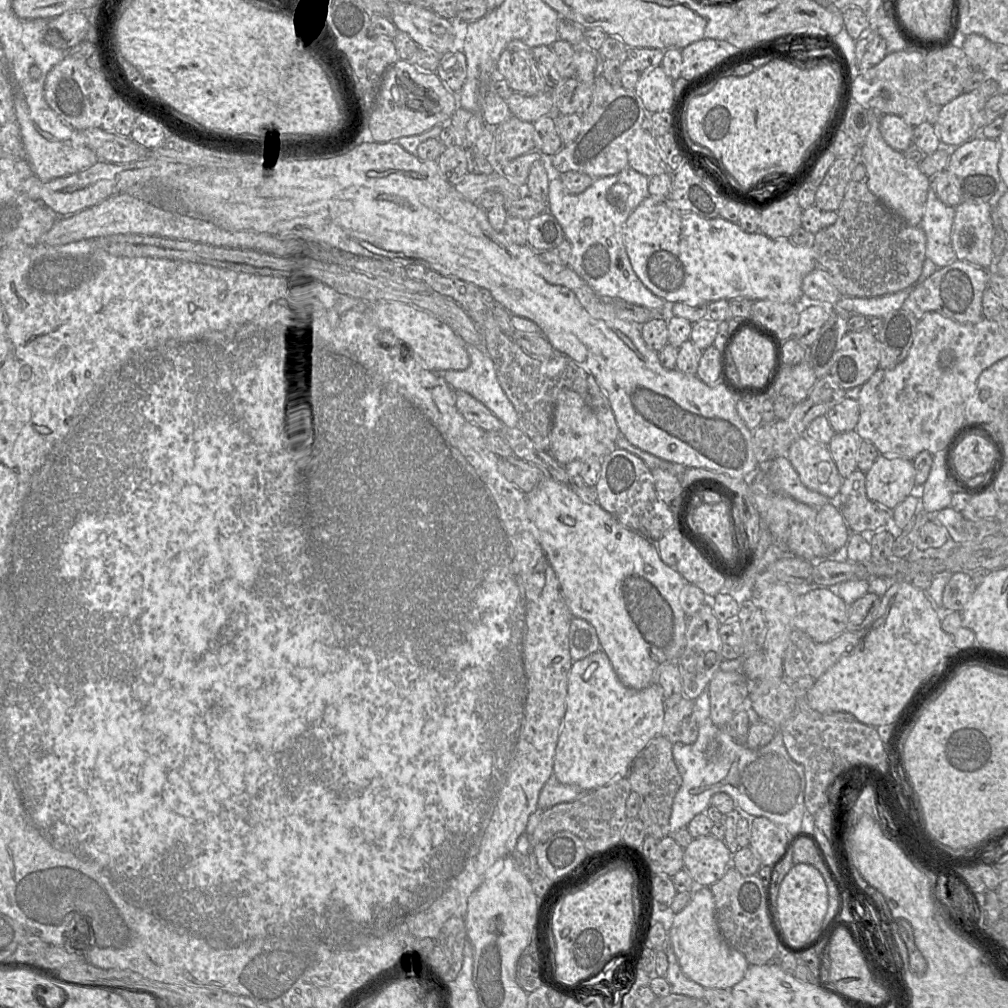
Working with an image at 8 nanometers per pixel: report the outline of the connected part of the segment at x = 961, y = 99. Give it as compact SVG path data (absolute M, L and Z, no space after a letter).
M977 91L964 92L942 106L933 124L941 143L959 146L979 136L986 99Z

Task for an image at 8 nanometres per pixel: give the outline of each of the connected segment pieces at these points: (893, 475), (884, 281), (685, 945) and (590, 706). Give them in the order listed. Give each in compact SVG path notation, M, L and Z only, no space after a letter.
M880 454L865 473L868 498L890 509L903 502L916 485L912 461Z
M858 164L853 171L852 178L846 188L843 200L836 211L837 220L834 224L822 229L815 234L813 247L815 251L816 269L823 269L833 278L833 284L843 297L879 297L886 294L901 291L917 281L922 272L922 267L926 256L926 236L920 227L912 226L898 217L894 212L887 208L868 188L866 172L862 164Z
M710 887L696 892L688 905L676 913L670 929L670 944L684 974L705 988L732 989L745 976L750 964L721 936Z
M601 649L573 661L568 674L566 711L554 755L553 777L562 784L575 786L583 791L593 790L615 779L626 778L638 754L651 739L661 735L664 717L662 689L652 684L642 690L625 686Z

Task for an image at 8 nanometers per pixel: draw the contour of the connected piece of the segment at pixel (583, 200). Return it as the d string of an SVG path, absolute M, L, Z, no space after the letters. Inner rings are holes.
M625 169L614 175L596 178L592 185L580 194L568 193L561 180L553 178L549 184L547 212L557 219L564 231L566 240L571 244L572 250L568 266L597 294L604 299L624 300L627 303L663 312L662 316L668 319L673 316L668 311L668 304L662 298L653 294L638 278L630 264L624 242L624 224L630 213L650 195L648 185L649 177L632 169ZM585 218L592 220L591 226L584 226L583 220Z

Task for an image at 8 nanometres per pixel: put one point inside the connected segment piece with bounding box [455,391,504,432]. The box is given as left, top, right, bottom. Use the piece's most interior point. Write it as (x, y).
(473, 410)

